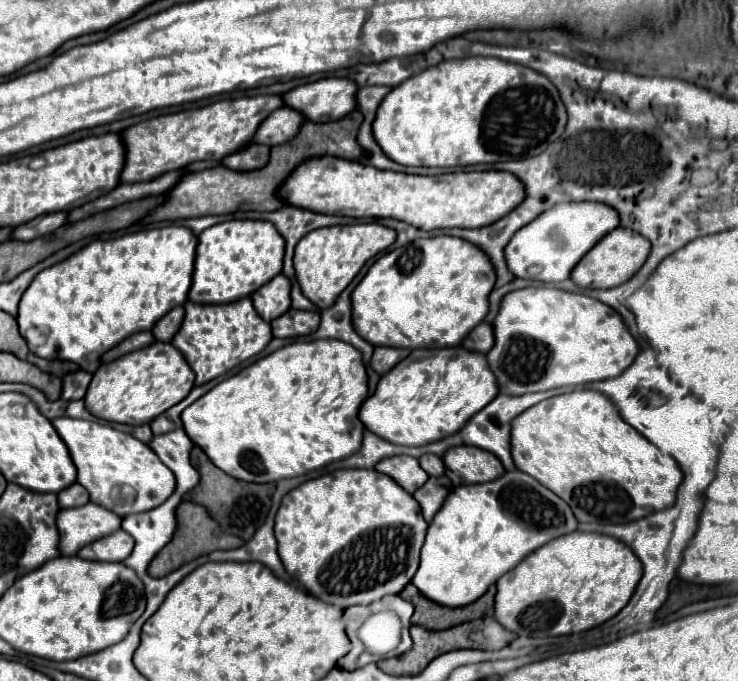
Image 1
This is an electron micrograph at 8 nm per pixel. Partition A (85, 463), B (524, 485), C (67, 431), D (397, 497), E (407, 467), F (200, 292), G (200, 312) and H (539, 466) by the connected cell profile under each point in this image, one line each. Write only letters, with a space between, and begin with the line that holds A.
A C
B
D
E
F
G
H

